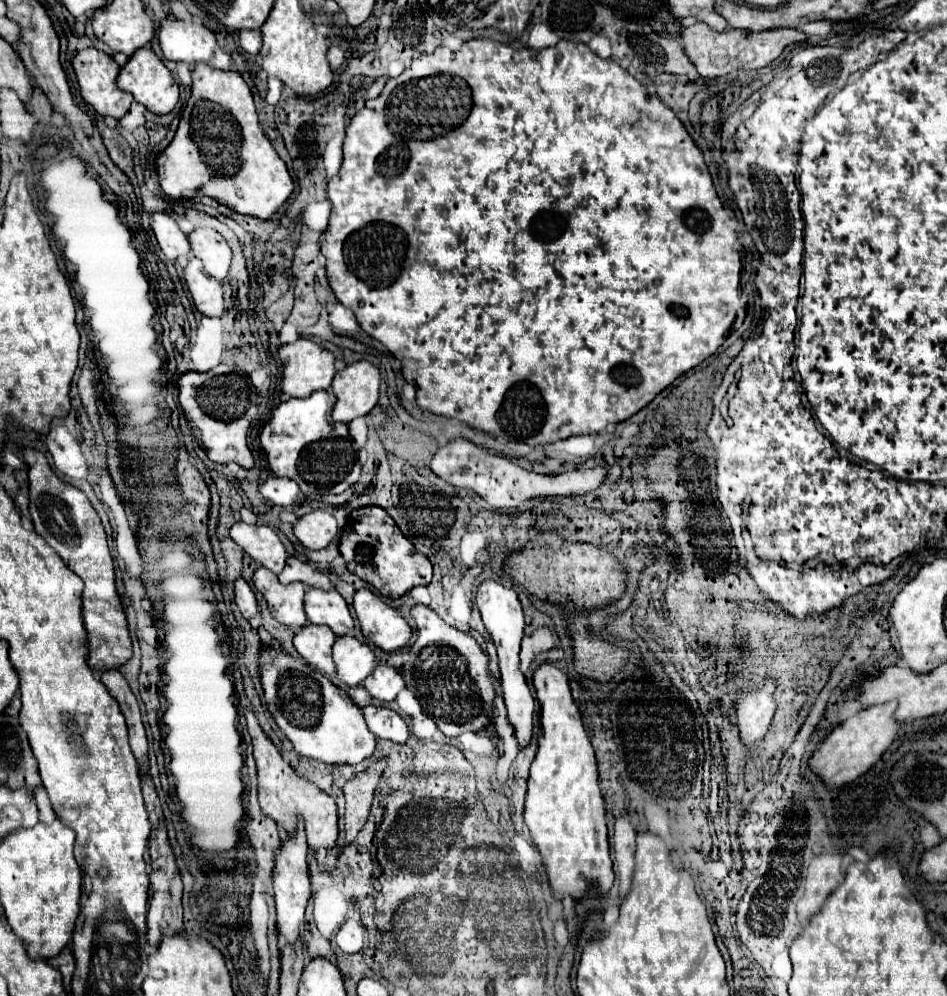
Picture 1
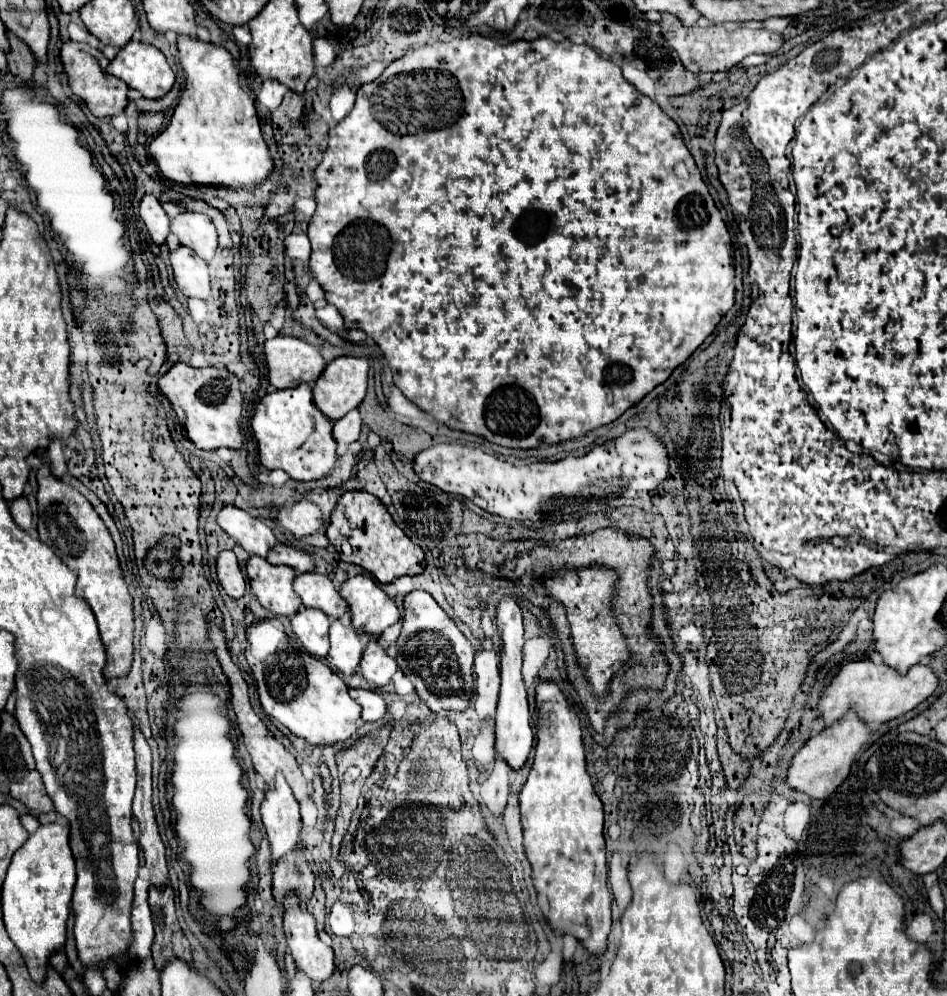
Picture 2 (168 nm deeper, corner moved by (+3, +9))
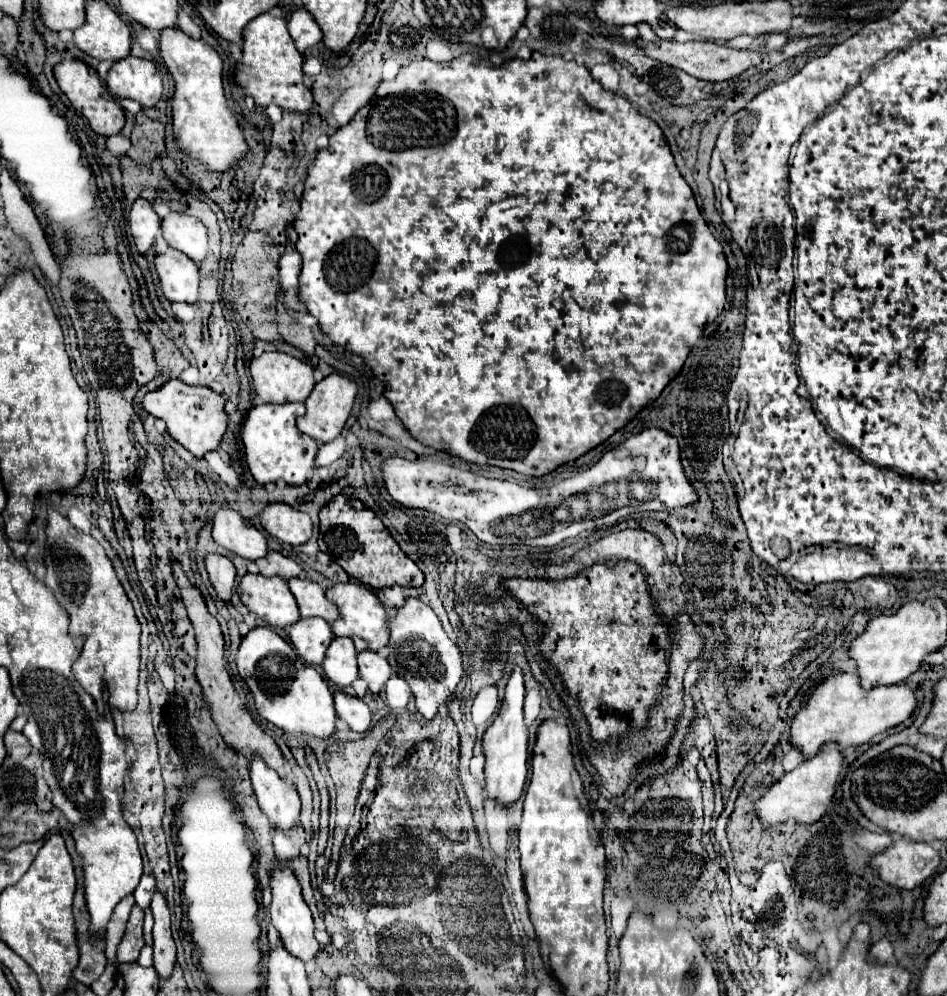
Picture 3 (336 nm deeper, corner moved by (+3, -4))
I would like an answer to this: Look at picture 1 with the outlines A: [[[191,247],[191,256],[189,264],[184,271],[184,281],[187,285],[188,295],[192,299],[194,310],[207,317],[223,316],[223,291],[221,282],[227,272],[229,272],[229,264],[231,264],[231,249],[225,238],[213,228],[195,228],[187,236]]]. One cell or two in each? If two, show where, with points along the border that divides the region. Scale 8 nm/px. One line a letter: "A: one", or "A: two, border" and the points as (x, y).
A: two, border (191, 256), (195, 256), (202, 263), (204, 269), (218, 280)

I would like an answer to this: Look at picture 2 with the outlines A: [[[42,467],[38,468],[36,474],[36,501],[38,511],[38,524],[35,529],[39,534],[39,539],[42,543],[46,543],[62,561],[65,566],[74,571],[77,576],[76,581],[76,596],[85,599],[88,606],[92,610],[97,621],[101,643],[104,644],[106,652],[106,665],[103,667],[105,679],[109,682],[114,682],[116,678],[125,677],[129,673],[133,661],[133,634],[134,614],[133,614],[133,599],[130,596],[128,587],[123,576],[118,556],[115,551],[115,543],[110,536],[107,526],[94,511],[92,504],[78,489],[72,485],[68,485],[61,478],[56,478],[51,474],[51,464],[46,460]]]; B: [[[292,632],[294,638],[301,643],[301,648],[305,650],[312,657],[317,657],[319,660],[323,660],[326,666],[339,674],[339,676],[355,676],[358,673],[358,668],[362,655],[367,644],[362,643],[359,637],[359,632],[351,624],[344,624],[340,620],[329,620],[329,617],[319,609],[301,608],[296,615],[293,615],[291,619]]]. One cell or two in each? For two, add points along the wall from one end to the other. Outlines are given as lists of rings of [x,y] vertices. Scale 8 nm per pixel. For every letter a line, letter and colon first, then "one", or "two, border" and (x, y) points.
A: one
B: two, border (330, 621), (328, 627), (329, 649), (324, 660)

